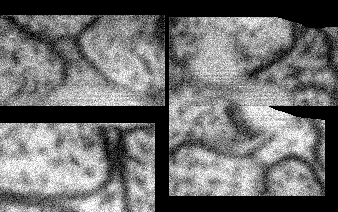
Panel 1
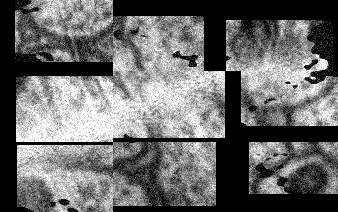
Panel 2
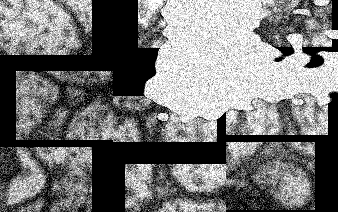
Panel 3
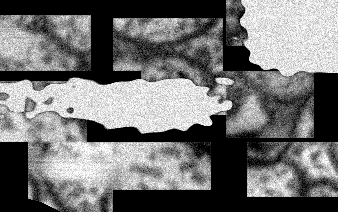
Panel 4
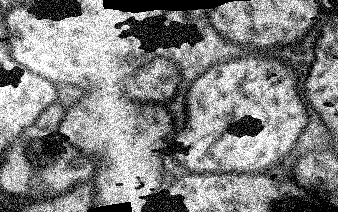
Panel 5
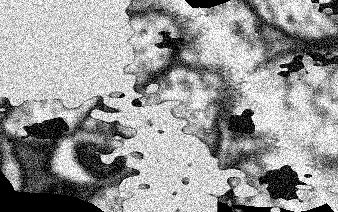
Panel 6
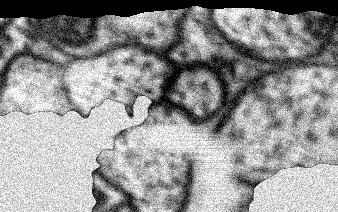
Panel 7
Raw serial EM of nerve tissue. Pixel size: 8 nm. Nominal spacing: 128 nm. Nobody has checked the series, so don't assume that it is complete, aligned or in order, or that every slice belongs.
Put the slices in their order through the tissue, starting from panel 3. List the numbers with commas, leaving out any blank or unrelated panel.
3, 5, 2, 4, 6, 1, 7

